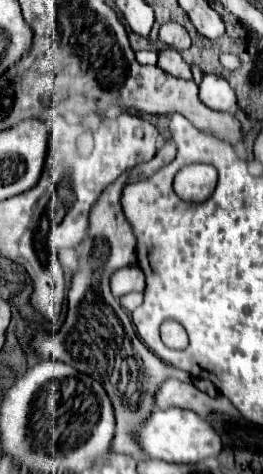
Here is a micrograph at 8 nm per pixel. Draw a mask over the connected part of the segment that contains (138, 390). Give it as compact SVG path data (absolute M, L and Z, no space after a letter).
M128 174L110 184L90 212L90 238L86 238L86 242L82 242L82 246L78 248L80 270L72 276L72 286L68 290L68 312L62 326L50 334L48 330L36 332L30 344L40 356L62 360L76 370L98 378L102 386L106 386L116 412L114 450L138 456L140 450L132 440L134 426L142 422L142 418L146 418L144 410L152 410L154 390L158 390L158 382L164 382L166 378L182 378L182 372L174 366L164 364L142 344L142 340L134 332L130 316L126 314L122 304L112 298L108 288L108 276L114 270L136 260L138 242L132 224L126 220L120 204L122 188L126 182Z

